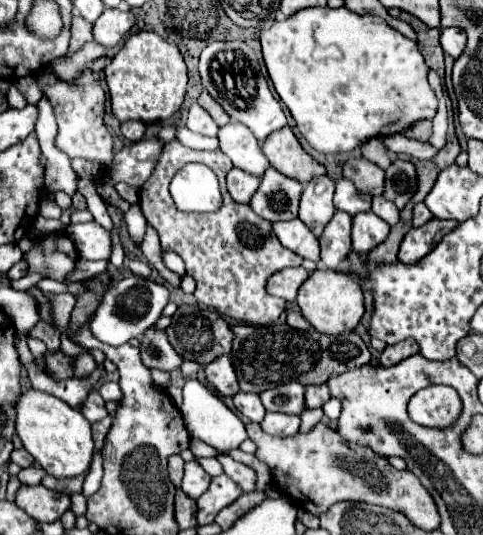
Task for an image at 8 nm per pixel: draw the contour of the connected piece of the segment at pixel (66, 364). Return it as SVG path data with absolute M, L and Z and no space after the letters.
M60 351L58 353L48 353L46 355L46 373L54 379L68 379L72 377L72 359L64 357Z

